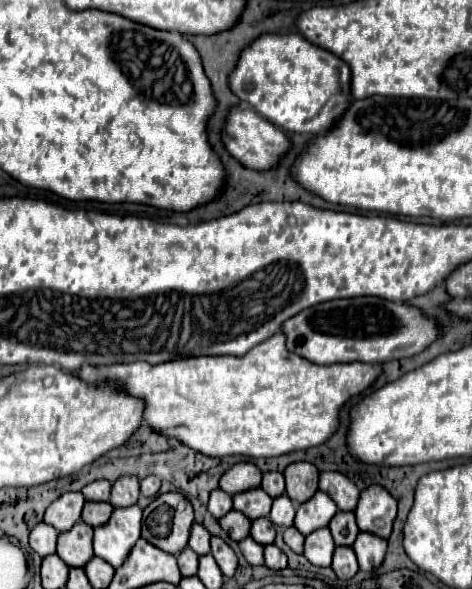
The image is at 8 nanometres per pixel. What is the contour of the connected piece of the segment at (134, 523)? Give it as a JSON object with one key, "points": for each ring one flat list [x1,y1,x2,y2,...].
{"points":[[138,506,114,508,112,518,104,526,94,528,94,554,118,568,140,538,140,524,142,510]]}

